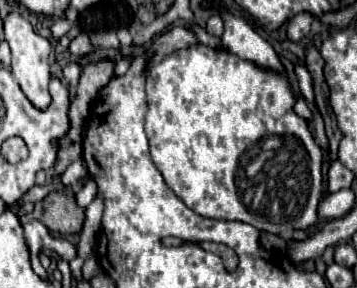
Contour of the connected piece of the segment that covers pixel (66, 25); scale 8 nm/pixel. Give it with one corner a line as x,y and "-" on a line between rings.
60,18
54,22
51,27
52,35
59,41
63,36
65,36
71,29
71,23
66,18

